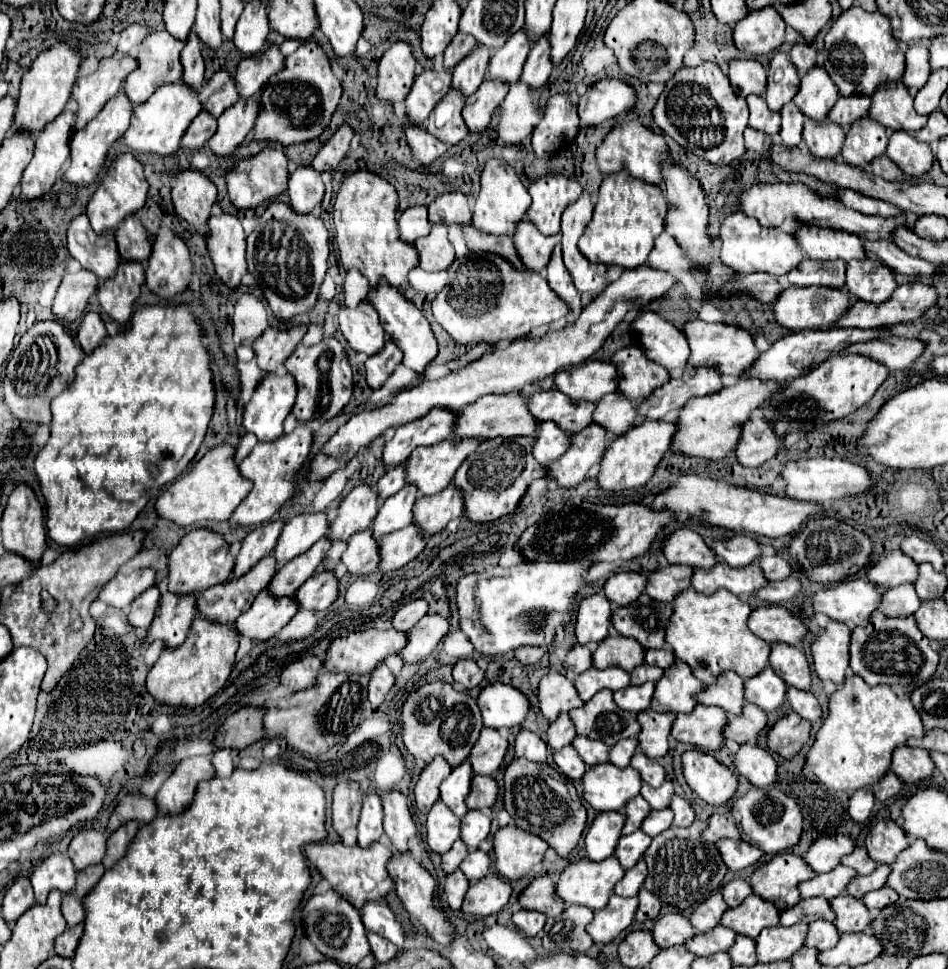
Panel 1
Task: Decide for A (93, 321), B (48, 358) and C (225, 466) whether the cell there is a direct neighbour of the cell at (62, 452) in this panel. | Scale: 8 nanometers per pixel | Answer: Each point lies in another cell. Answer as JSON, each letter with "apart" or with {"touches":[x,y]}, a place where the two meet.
{"A":{"touches":[96,346]},"B":{"touches":[64,390]},"C":{"touches":[177,477]}}

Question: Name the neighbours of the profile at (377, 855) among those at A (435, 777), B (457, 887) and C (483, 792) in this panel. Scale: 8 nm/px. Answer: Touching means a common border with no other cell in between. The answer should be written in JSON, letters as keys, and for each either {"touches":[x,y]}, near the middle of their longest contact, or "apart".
{"A":"apart","B":"apart","C":"apart"}

